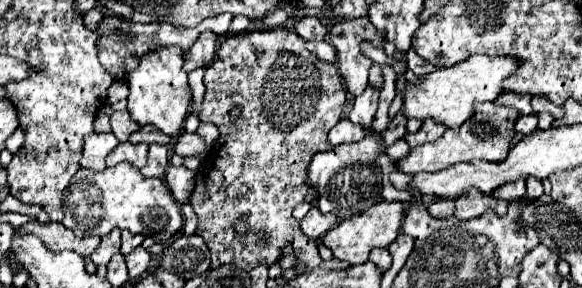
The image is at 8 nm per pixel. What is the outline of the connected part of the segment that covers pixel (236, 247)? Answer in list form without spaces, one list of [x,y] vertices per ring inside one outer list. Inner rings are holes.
[[[275,28],[267,32],[241,32],[227,36],[221,42],[217,58],[205,74],[205,98],[199,112],[201,122],[213,122],[219,128],[219,138],[197,170],[197,186],[191,196],[191,206],[199,216],[197,234],[203,236],[211,248],[211,268],[231,264],[249,272],[259,262],[267,262],[271,266],[281,258],[283,246],[287,244],[293,246],[297,264],[291,270],[295,272],[315,268],[347,268],[345,262],[335,258],[323,260],[317,252],[317,242],[301,232],[299,220],[295,220],[291,214],[299,202],[313,204],[317,200],[317,192],[305,184],[305,170],[317,152],[327,152],[333,148],[327,134],[339,122],[345,100],[347,92],[335,64],[321,62],[315,54],[307,52],[303,38],[299,38],[295,30]],[[235,104],[243,106],[239,120],[229,118],[229,110]],[[239,220],[247,222],[250,230],[246,237],[240,239],[235,234],[235,228],[231,228]],[[260,232],[265,234],[266,239],[260,236]]]

